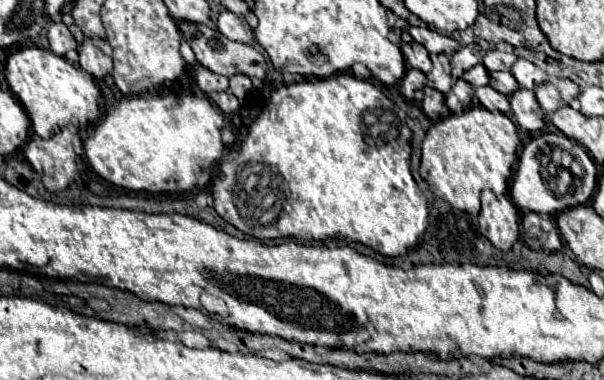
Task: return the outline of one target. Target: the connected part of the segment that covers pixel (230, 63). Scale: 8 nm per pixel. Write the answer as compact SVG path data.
M174 21L178 31L184 35L184 39L188 41L188 45L192 47L196 59L208 67L210 71L214 73L220 73L220 75L226 75L226 77L232 77L236 73L242 73L242 75L248 75L248 77L258 77L258 79L266 79L266 73L268 73L268 63L266 59L262 57L260 51L256 51L254 47L250 45L244 45L244 43L236 43L236 41L230 41L226 39L220 31L216 29L210 29L206 25L192 25L190 21Z

